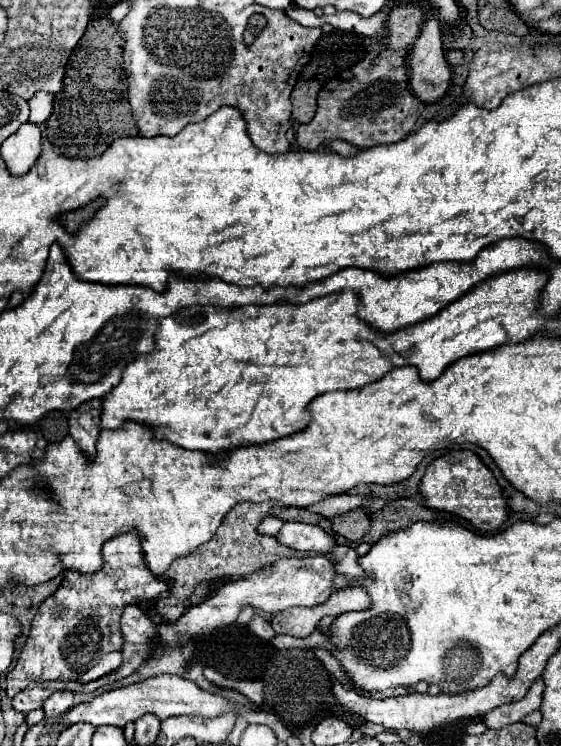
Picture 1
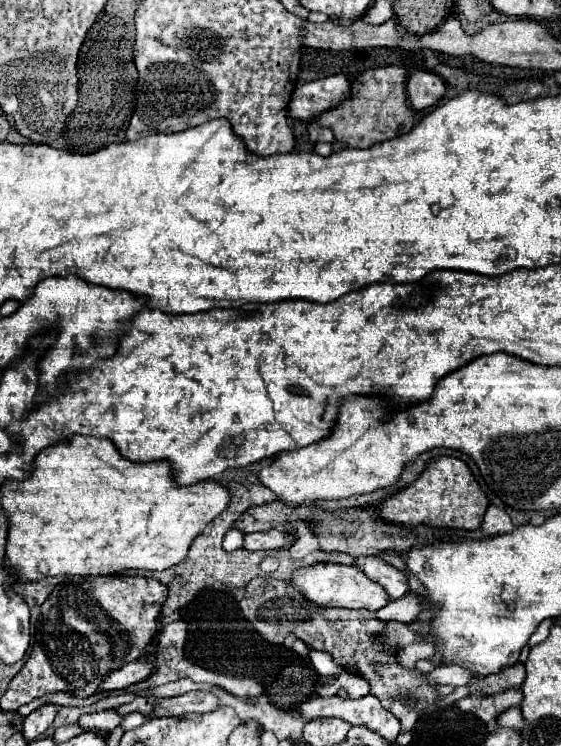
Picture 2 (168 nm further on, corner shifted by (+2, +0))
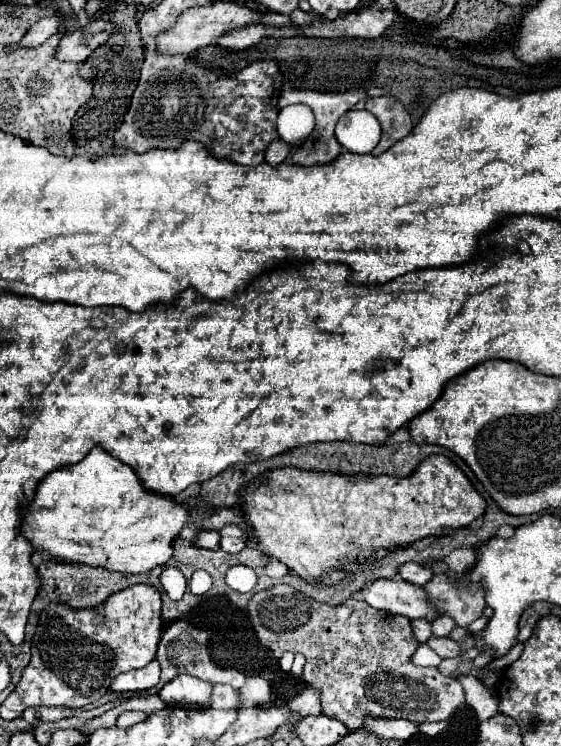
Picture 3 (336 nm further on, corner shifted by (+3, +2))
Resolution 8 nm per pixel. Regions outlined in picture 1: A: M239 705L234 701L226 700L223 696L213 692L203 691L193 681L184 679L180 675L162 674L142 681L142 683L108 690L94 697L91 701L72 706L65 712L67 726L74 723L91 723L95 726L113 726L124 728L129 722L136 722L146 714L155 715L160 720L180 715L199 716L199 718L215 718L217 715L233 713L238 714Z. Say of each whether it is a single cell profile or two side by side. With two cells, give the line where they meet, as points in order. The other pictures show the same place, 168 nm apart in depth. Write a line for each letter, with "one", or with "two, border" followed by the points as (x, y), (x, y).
A: one

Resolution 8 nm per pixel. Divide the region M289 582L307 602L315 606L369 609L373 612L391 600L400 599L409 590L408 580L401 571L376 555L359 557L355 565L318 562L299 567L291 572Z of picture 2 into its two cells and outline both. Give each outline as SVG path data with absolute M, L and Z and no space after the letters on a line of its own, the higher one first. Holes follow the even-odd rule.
M376 555L357 558L355 567L358 567L367 579L379 583L391 600L400 599L409 590L408 580L401 571Z
M313 563L293 570L289 582L307 602L314 603L318 607L339 607L347 610L369 609L376 612L378 608L384 607L391 601L386 590L383 590L379 583L367 579L355 565Z

